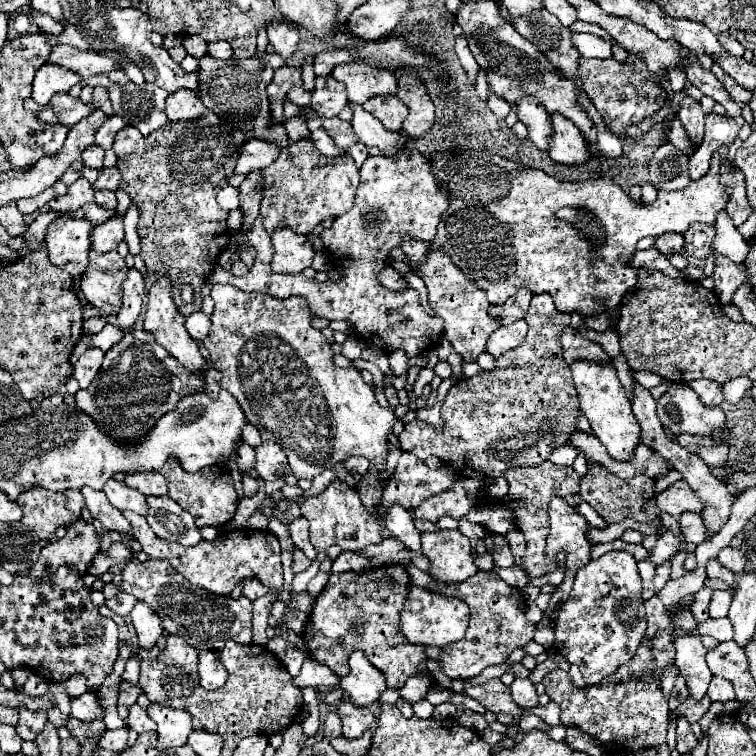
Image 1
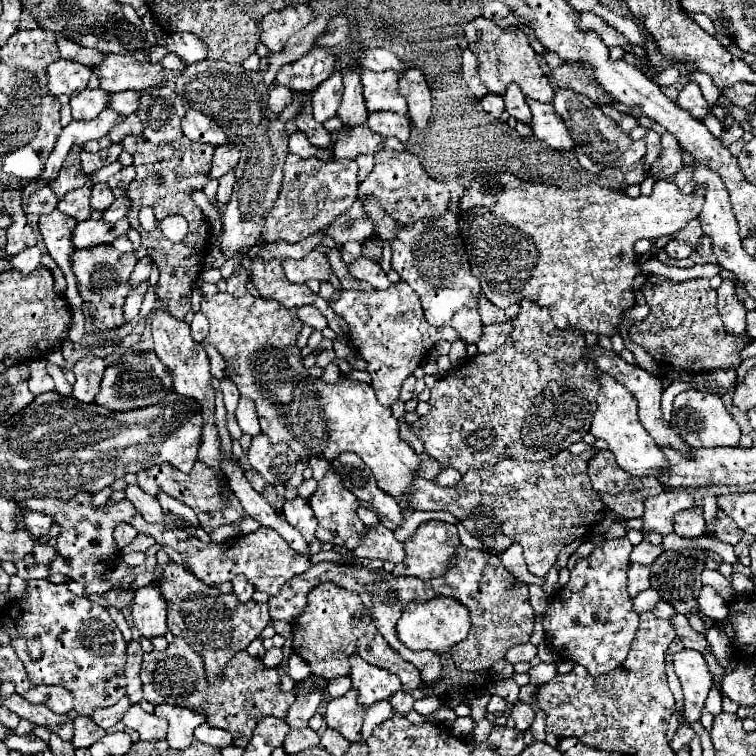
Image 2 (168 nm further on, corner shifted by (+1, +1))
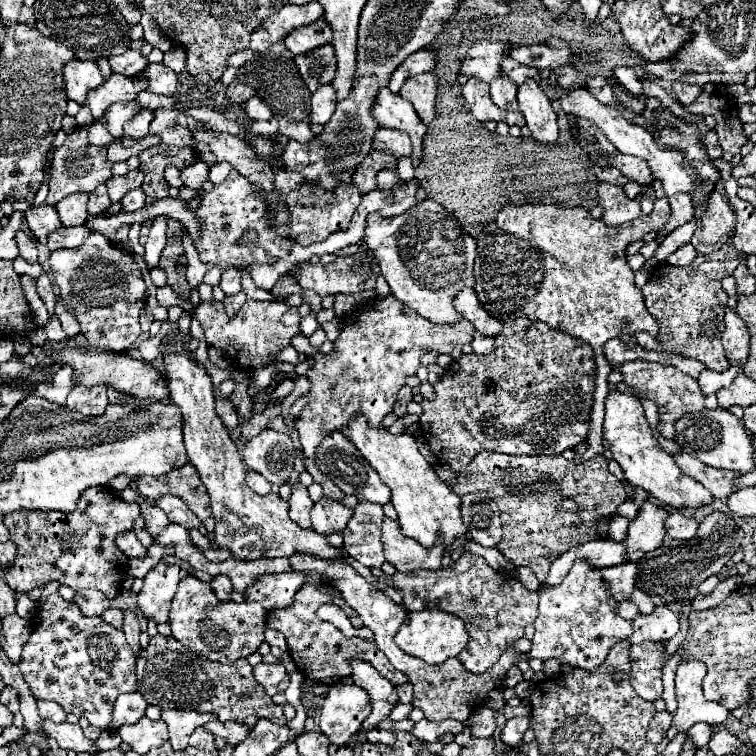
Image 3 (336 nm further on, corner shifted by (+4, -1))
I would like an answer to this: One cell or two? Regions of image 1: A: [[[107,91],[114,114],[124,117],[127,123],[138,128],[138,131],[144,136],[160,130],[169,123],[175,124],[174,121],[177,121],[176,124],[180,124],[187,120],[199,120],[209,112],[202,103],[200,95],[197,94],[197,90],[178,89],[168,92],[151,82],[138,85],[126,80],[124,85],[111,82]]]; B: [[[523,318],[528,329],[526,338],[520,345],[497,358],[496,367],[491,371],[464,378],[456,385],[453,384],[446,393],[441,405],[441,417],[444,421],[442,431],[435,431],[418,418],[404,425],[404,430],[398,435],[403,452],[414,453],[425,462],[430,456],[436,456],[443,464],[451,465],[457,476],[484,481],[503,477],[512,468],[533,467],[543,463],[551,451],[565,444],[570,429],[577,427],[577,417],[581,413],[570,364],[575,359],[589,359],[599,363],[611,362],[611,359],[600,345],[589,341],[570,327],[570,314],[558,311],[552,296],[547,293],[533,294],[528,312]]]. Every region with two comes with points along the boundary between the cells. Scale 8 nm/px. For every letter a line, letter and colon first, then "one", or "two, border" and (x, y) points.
A: two, border (169, 92), (164, 100), (163, 112), (170, 122)
B: two, border (569, 326), (567, 325), (560, 332), (559, 337), (562, 358), (569, 365)

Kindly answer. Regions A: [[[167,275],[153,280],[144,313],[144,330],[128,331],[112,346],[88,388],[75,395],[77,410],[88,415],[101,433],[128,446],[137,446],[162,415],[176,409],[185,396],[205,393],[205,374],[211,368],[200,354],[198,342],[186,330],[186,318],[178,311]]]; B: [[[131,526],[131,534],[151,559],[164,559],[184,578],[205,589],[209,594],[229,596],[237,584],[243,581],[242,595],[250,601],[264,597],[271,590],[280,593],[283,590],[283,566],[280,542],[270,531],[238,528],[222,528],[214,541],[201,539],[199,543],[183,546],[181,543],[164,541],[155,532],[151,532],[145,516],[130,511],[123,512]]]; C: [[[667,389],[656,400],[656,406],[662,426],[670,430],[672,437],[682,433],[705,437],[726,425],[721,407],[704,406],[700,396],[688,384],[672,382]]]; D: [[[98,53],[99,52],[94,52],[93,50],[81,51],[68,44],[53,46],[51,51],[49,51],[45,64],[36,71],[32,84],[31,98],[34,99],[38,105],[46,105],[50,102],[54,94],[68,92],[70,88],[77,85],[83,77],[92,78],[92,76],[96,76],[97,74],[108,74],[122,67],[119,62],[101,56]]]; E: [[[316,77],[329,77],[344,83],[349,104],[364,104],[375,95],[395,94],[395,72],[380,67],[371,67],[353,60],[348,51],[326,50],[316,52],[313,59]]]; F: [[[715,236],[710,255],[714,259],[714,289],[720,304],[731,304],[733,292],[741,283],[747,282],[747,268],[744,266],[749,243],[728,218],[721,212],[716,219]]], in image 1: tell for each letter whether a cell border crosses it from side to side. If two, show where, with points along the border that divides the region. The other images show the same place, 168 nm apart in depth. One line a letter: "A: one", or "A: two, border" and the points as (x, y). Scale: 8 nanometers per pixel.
A: two, border (144, 330), (148, 330), (157, 342), (189, 370), (201, 369), (205, 361)
B: two, border (242, 580), (245, 577), (254, 576), (271, 589)
C: one
D: two, border (45, 64), (63, 66), (73, 70), (80, 78)
E: two, border (353, 60), (339, 62), (332, 69), (331, 75)
F: two, border (712, 248), (728, 257), (743, 265)

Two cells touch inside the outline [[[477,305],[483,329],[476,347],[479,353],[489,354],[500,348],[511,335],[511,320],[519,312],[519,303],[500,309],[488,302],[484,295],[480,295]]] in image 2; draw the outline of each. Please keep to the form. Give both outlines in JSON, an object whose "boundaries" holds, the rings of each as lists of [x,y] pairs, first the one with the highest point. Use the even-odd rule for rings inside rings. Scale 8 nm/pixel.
{"boundaries":[[[[484,295],[479,296],[477,305],[483,326],[510,322],[519,312],[519,303],[510,304],[506,309],[500,309],[492,302],[488,302]]],[[[511,321],[504,324],[483,326],[482,334],[476,342],[478,352],[489,354],[500,348],[512,331]]]]}

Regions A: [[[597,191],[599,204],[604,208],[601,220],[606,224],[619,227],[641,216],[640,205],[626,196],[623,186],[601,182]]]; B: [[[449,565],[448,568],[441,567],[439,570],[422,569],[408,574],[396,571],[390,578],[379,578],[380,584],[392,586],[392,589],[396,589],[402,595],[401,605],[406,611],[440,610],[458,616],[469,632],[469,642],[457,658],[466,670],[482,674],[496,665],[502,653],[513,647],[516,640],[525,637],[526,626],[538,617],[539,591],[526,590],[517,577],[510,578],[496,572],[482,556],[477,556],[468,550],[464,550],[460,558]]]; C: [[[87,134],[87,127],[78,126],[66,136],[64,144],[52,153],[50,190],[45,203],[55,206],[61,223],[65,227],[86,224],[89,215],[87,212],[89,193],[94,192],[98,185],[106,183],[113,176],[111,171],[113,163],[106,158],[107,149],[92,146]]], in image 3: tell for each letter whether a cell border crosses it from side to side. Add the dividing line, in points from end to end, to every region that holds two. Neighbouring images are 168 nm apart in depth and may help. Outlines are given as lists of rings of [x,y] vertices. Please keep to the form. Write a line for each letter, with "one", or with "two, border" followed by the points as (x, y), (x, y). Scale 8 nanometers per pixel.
A: one
B: one
C: two, border (88, 193), (78, 191), (66, 195), (55, 205)

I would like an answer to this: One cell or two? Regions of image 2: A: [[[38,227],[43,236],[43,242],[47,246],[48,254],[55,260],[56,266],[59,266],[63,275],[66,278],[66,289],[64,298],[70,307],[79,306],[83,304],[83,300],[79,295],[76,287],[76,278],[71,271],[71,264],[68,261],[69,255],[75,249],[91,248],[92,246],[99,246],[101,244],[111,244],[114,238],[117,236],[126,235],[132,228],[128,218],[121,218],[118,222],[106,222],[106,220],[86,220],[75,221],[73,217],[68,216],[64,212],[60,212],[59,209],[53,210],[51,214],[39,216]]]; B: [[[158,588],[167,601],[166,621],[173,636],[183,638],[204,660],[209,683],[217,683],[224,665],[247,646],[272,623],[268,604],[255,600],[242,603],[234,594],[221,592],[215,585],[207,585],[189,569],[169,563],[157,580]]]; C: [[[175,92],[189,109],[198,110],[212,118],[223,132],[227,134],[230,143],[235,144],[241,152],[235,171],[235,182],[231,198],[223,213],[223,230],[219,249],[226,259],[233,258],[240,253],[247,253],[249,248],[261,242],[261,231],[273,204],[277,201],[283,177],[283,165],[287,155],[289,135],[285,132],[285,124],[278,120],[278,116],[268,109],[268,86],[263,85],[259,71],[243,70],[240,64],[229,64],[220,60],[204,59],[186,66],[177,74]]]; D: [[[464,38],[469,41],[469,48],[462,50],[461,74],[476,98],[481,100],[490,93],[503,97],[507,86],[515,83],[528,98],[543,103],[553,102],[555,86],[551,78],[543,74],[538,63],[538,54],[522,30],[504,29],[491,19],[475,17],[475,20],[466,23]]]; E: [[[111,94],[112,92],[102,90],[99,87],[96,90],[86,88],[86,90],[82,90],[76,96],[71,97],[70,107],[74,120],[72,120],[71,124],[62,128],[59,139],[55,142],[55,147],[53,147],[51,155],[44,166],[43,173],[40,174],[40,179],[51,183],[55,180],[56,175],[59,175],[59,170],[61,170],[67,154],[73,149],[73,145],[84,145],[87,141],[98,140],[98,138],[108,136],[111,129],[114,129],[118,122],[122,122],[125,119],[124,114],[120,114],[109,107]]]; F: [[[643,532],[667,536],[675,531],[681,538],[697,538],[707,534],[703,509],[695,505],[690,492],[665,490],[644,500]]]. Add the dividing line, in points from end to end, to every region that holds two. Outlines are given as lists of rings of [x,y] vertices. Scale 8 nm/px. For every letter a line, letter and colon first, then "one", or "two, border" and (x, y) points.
A: two, border (77, 221), (70, 233), (70, 241), (75, 248)
B: one
C: one
D: two, border (468, 48), (476, 57), (476, 71), (479, 79), (490, 92)
E: two, border (108, 107), (91, 119), (74, 119)
F: two, border (694, 505), (679, 510), (672, 517), (671, 526), (674, 530)

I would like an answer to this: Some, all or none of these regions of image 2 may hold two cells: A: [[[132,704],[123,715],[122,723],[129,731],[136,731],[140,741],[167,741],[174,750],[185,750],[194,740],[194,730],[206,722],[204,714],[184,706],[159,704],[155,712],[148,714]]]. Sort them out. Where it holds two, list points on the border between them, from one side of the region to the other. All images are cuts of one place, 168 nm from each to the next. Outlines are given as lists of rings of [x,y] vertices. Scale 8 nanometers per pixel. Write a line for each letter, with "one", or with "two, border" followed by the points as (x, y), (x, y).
A: two, border (153, 713), (167, 721), (166, 740)

